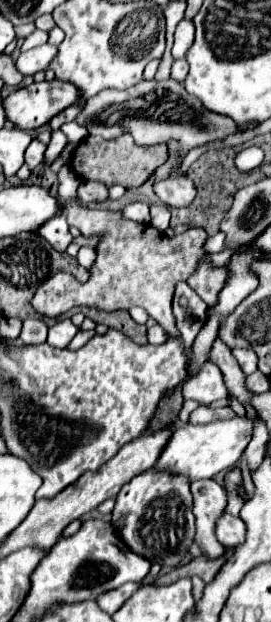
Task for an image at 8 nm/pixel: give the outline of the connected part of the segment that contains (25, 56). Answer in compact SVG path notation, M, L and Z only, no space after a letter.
M42 44L42 46L36 46L28 52L22 52L20 58L16 60L16 68L28 76L28 74L36 74L40 70L46 70L50 66L50 62L54 60L56 56L56 50L58 46L52 46L52 44Z

